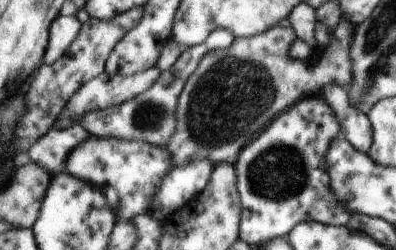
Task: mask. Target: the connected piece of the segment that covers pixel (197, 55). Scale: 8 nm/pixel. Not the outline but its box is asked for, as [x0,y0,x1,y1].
[78,28,234,148]

